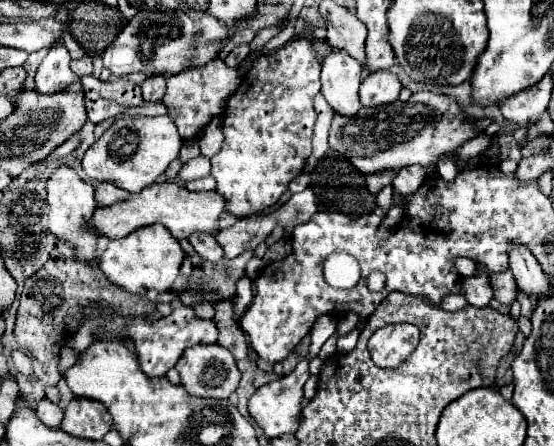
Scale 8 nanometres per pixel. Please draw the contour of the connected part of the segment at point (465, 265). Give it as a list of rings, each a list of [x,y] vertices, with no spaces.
[[[457,257],[454,259],[454,265],[461,276],[470,277],[476,274],[475,263],[466,257]]]

